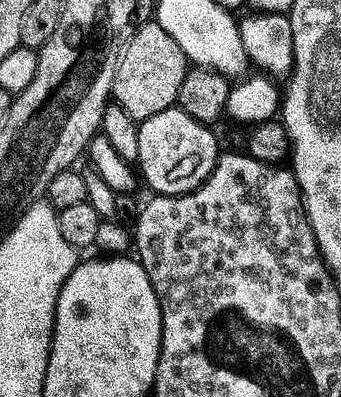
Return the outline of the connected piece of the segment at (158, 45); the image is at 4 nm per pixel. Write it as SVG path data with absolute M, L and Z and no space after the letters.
M158 23L151 25L140 24L136 28L130 43L123 48L120 55L120 65L115 74L115 92L113 101L116 106L123 109L129 119L142 123L153 119L153 115L161 115L161 111L176 108L179 92L189 72L189 62L185 51L177 45L173 35L169 35Z

